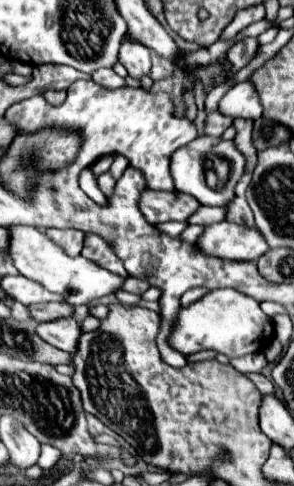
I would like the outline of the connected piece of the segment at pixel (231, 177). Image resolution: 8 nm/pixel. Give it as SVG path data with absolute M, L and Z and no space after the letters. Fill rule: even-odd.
M198 136L198 140L194 140L186 148L180 148L172 156L172 178L174 178L178 192L186 192L190 196L196 196L204 206L226 206L234 200L234 188L236 188L236 184L244 172L244 164L246 164L244 156L236 150L232 140L226 142L222 138ZM212 156L222 156L230 164L230 172L228 172L228 178L224 182L218 180L218 176L216 176ZM236 158L240 158L240 162Z

